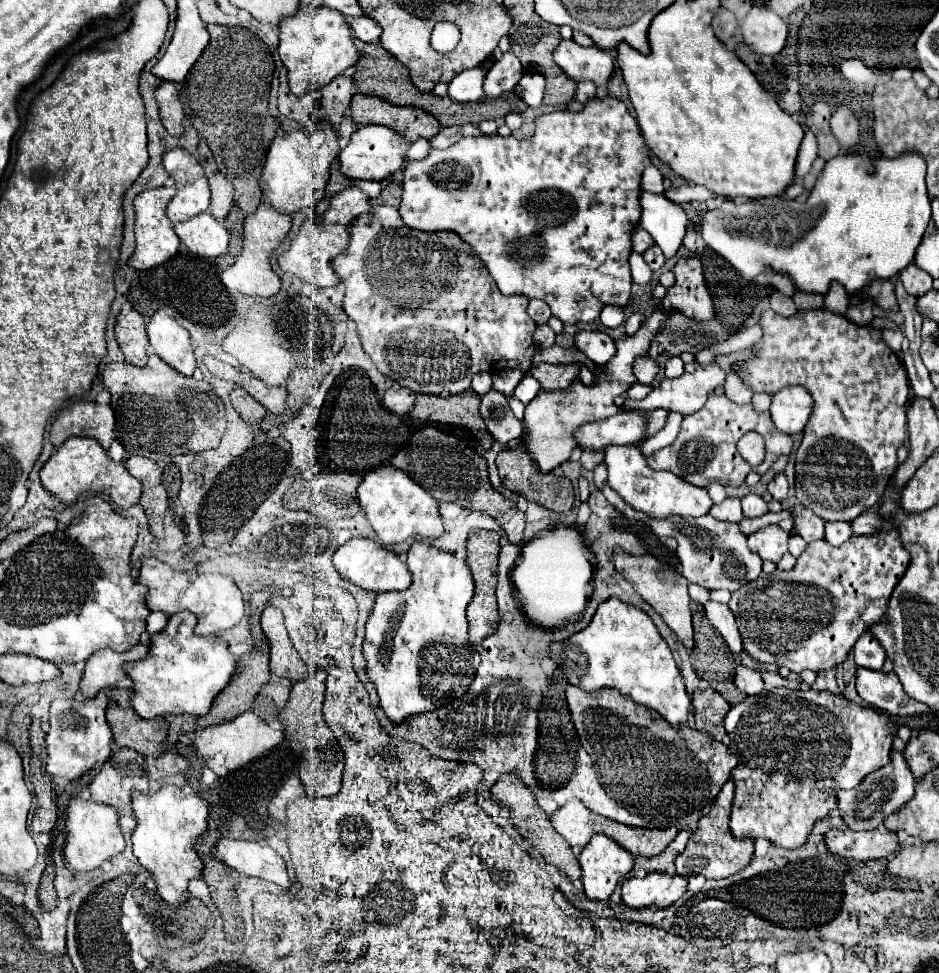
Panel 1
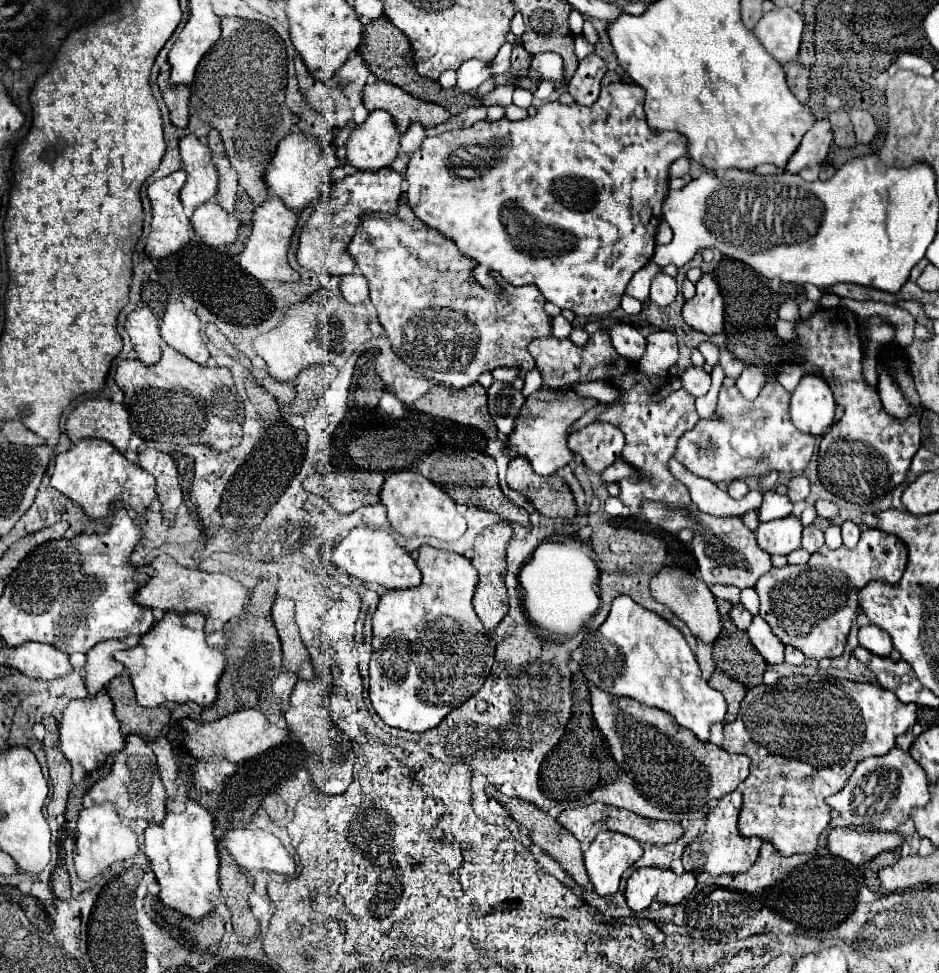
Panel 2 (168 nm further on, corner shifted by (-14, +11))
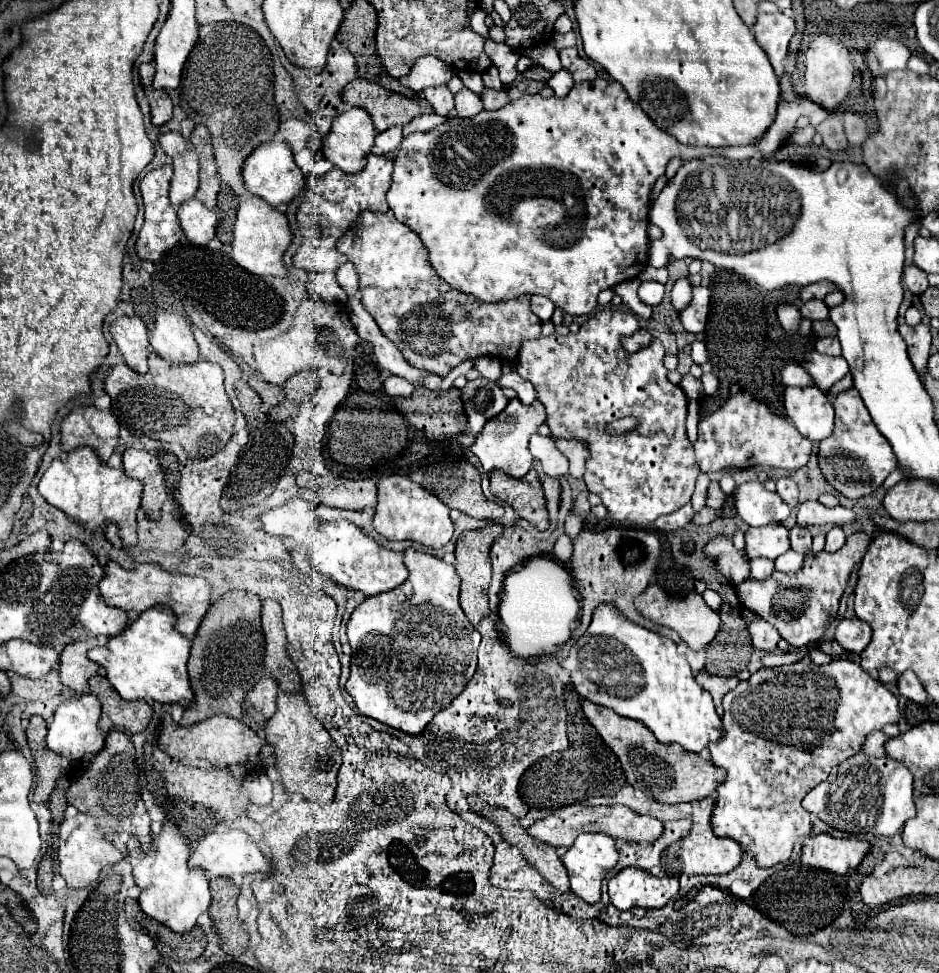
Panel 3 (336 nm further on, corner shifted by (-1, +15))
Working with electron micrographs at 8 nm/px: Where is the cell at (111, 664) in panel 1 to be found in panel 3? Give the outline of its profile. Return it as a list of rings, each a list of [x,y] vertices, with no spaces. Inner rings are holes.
[[[96,639],[70,643],[60,653],[60,665],[58,665],[60,681],[66,687],[74,689],[78,695],[84,693],[88,679],[98,671],[98,665],[86,657],[86,653],[92,647],[96,647]]]

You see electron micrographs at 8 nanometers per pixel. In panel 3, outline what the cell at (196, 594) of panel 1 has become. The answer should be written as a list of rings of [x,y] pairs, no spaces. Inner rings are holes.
[[[108,561],[106,575],[102,577],[98,589],[100,589],[100,597],[104,599],[104,603],[108,603],[110,607],[124,609],[124,611],[134,609],[138,613],[144,613],[146,609],[150,609],[154,605],[170,607],[176,615],[176,627],[174,629],[178,629],[178,633],[182,633],[188,639],[192,639],[196,635],[196,629],[200,627],[200,621],[210,607],[210,585],[208,585],[208,581],[204,581],[202,577],[168,573],[162,567],[148,565],[148,563],[138,565],[132,571],[126,571],[118,563]]]

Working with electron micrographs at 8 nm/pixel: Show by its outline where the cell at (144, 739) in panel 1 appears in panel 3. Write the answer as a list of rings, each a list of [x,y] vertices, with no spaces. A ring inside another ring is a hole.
[[[98,673],[98,701],[102,703],[102,717],[100,717],[100,729],[112,731],[120,729],[124,733],[140,733],[146,729],[152,707],[146,701],[124,701],[118,697],[118,693],[112,689],[108,679]]]

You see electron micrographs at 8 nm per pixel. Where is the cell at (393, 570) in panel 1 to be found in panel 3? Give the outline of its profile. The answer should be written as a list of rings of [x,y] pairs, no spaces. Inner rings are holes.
[[[292,499],[284,505],[266,509],[258,515],[258,519],[268,535],[286,539],[290,543],[292,565],[298,565],[298,571],[304,573],[310,581],[314,581],[316,575],[322,575],[336,585],[362,591],[370,597],[402,585],[408,577],[402,553],[394,553],[392,549],[378,545],[350,521],[320,521],[312,513],[312,505],[306,499]]]

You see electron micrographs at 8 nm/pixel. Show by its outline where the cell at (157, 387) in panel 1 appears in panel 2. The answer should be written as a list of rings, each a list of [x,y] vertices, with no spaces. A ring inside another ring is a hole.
[[[163,347],[161,361],[155,365],[143,365],[139,359],[119,361],[115,381],[125,393],[125,407],[129,411],[129,423],[135,435],[151,441],[169,441],[177,445],[203,443],[217,451],[227,451],[241,441],[243,403],[235,391],[233,377],[225,367],[201,367],[187,359],[173,347]]]

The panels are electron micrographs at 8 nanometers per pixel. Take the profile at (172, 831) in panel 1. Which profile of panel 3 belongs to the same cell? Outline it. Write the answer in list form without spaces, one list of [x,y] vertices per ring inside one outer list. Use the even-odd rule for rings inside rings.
[[[164,823],[160,835],[152,837],[150,853],[142,853],[140,841],[130,837],[128,841],[128,859],[132,865],[132,877],[134,883],[140,887],[138,903],[142,911],[156,919],[158,923],[166,925],[174,933],[188,933],[196,927],[196,919],[208,911],[210,907],[210,889],[208,879],[200,869],[190,871],[188,869],[188,855],[190,847],[186,837],[180,835],[178,827],[174,823]]]

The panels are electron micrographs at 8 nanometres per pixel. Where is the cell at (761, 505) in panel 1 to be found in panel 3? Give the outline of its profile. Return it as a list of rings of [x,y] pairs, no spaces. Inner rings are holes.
[[[744,481],[736,485],[730,495],[734,497],[738,515],[750,527],[782,523],[790,515],[790,507],[780,499],[780,495],[766,491],[760,481]]]

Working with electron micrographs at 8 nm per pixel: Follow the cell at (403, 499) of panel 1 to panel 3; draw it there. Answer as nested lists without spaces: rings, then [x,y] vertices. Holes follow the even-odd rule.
[[[388,475],[378,479],[378,505],[374,513],[374,529],[390,541],[416,541],[420,545],[440,549],[454,531],[450,509],[436,495],[422,489],[406,475]]]

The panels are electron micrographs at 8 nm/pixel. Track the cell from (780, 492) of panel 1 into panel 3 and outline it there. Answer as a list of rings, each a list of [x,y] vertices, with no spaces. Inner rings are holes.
[[[788,477],[778,479],[778,481],[776,481],[776,487],[778,487],[778,495],[780,495],[790,507],[796,507],[796,505],[798,505],[798,485],[796,485],[792,479],[788,479]]]

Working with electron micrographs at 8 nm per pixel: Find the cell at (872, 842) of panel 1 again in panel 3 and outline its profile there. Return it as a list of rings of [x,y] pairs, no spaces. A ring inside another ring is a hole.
[[[828,833],[808,837],[802,847],[802,865],[810,869],[844,875],[854,871],[868,853],[868,841],[836,839]]]

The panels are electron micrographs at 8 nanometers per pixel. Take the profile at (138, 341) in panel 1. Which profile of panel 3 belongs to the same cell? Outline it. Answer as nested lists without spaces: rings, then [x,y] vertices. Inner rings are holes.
[[[122,317],[110,325],[110,335],[114,337],[126,365],[136,373],[146,373],[148,365],[148,329],[138,317]]]

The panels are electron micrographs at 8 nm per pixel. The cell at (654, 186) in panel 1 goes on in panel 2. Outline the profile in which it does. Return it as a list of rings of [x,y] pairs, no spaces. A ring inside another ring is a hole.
[[[681,157],[681,159],[677,159],[677,161],[671,165],[669,177],[683,177],[687,171],[689,171],[689,159],[687,159],[687,157]]]

